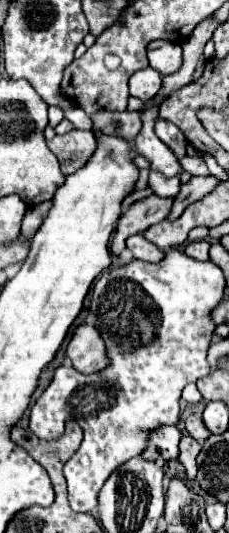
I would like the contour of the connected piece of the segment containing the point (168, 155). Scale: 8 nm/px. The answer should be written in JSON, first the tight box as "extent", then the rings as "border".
{"extent":[135,107,181,177],"border":[[[157,107],[149,109],[143,115],[143,129],[139,131],[139,135],[135,139],[135,147],[137,147],[137,153],[143,155],[151,163],[151,167],[149,167],[151,171],[157,171],[165,177],[173,177],[179,173],[181,165],[179,165],[179,159],[175,157],[175,153],[161,139],[155,137],[155,133],[153,133],[155,117],[157,117]]]}

